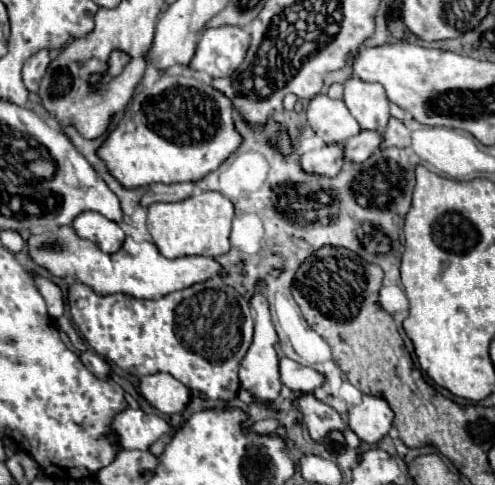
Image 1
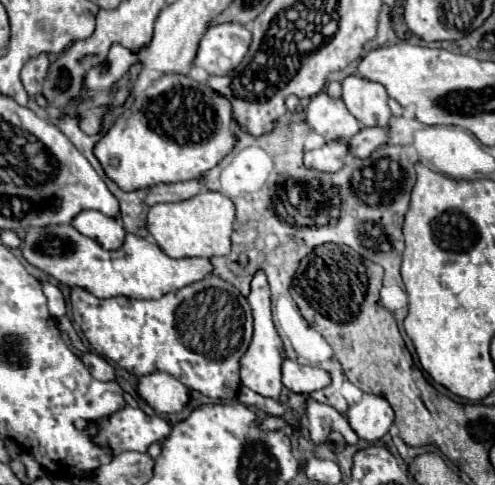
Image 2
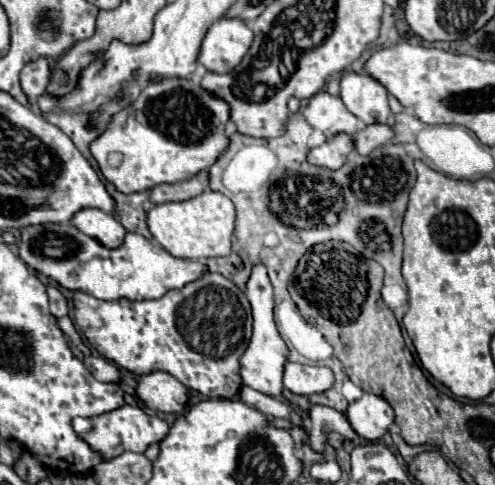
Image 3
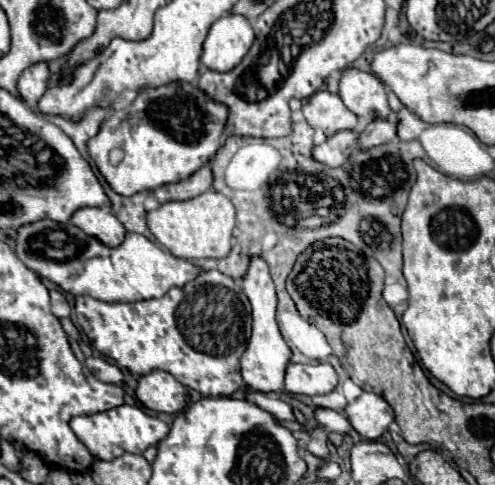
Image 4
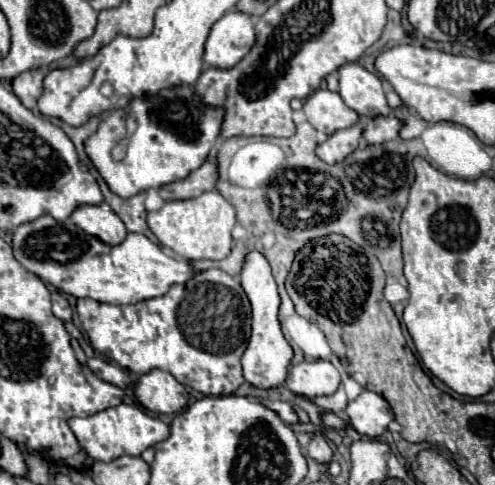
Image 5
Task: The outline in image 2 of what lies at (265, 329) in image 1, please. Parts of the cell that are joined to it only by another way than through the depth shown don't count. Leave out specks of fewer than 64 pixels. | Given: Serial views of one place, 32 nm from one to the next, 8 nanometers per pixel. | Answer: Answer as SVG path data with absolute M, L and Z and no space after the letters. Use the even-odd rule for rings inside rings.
M256 272L254 280L252 280L252 292L248 296L248 302L252 306L252 316L254 316L254 338L246 350L246 354L240 360L240 380L242 386L258 392L260 396L266 398L278 398L280 390L282 390L282 340L272 324L272 314L270 314L270 292L268 292L268 282L264 278L262 272Z

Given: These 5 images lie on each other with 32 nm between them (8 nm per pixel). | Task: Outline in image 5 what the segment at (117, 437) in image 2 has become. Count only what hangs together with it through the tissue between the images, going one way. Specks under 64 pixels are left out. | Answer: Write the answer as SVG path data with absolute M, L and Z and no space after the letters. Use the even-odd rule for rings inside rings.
M120 404L86 418L70 418L68 426L72 428L76 440L88 452L88 456L92 460L102 460L102 462L112 462L122 454L140 456L146 448L166 440L170 434L168 424L164 424L156 416L148 416L142 408L130 406L130 404Z

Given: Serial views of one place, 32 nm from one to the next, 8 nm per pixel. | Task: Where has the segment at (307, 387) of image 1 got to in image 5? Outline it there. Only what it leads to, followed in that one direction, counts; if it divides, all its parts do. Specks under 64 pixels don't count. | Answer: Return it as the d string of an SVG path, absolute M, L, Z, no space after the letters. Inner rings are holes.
M302 362L290 366L286 388L294 394L316 398L334 394L340 386L340 374L330 362Z

